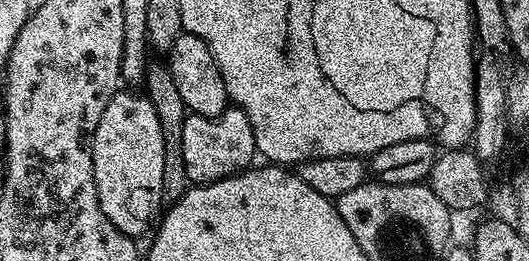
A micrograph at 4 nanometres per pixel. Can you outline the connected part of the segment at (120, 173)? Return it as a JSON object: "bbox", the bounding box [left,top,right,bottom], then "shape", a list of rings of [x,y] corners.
{"bbox":[90,90,165,239],"shape":[[[118,90],[104,108],[90,140],[96,191],[104,215],[134,239],[154,228],[163,207],[165,145],[156,109],[144,95]]]}

